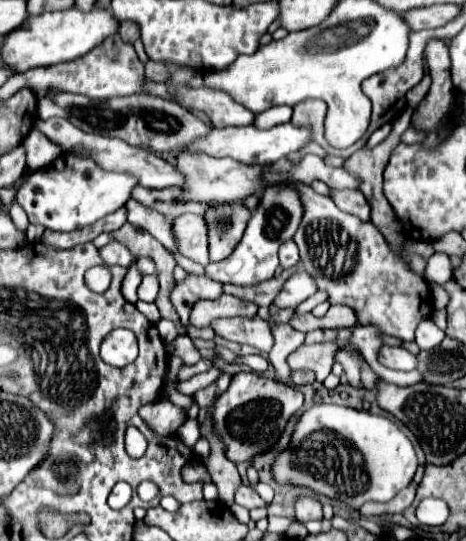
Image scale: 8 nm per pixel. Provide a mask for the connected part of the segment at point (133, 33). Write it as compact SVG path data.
M121 21L121 29L119 29L119 35L123 41L129 41L129 43L135 43L139 39L139 27L135 23L129 23L129 21Z

